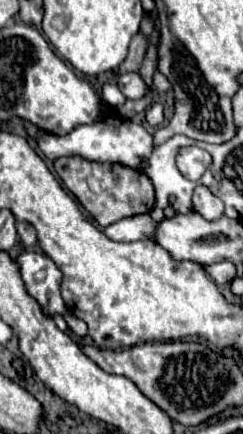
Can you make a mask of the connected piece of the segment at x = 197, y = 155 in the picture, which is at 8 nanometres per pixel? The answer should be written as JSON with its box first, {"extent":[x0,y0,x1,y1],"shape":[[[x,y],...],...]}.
{"extent":[175,146,211,180],"shape":[[[189,146],[189,148],[181,148],[175,156],[177,160],[177,168],[179,172],[189,178],[189,180],[199,180],[203,176],[203,172],[207,170],[211,156],[201,150],[198,146]]]}

